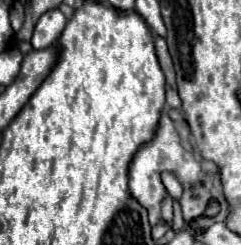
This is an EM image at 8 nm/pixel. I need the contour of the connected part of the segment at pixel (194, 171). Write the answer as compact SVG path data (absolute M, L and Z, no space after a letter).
M163 112L163 116L161 116L159 130L157 130L155 138L139 148L139 152L135 154L135 158L131 162L131 168L129 168L129 190L147 208L151 226L161 222L161 200L167 196L167 190L165 190L165 186L161 182L161 176L159 176L163 170L175 172L175 176L179 178L181 184L197 184L199 178L201 178L201 160L191 150L183 148L181 138L175 132L173 122L169 120L167 112Z

